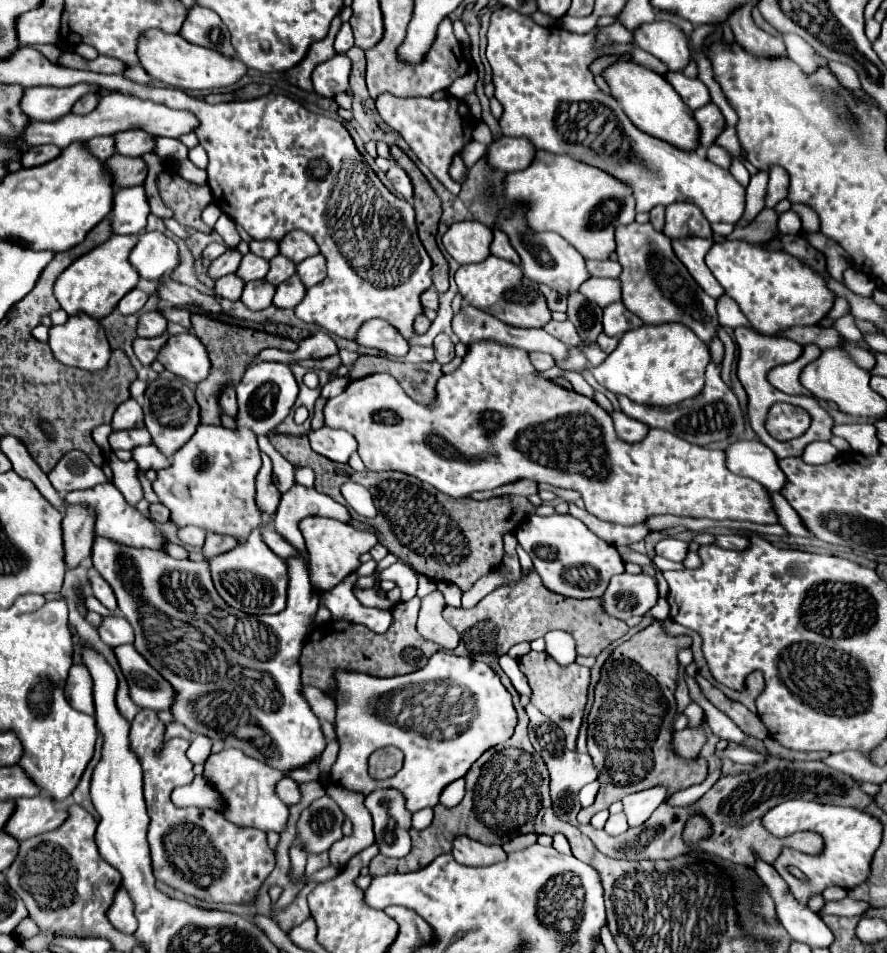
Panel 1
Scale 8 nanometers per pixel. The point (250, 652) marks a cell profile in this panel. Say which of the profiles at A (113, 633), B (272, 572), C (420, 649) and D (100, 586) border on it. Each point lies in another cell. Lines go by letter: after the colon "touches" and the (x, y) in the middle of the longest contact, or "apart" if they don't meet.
A: touches (130, 625)
B: touches (240, 609)
C: touches (300, 653)
D: touches (108, 585)

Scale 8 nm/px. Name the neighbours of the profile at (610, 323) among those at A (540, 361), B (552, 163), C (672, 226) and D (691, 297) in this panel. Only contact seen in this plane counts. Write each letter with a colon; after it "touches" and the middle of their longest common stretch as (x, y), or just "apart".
A: apart
B: apart
C: apart
D: touches (631, 311)

